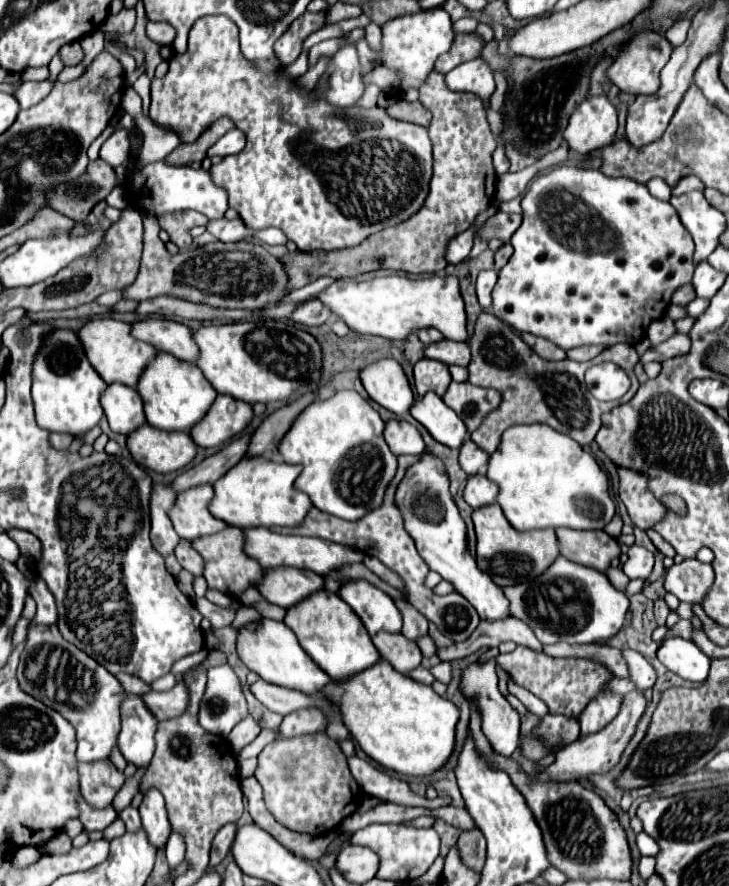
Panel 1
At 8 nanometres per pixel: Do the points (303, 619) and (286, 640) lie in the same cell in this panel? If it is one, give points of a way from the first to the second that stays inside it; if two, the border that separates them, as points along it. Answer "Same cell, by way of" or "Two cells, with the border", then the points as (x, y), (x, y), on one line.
Two cells, with the border (283, 622), (296, 634), (302, 649), (314, 660), (316, 665), (320, 666), (320, 669), (323, 669), (332, 678), (332, 681)

